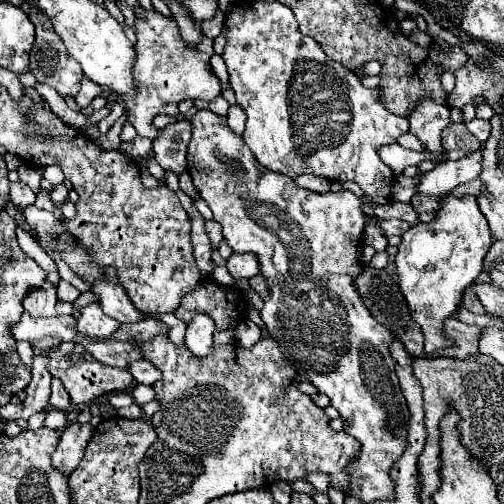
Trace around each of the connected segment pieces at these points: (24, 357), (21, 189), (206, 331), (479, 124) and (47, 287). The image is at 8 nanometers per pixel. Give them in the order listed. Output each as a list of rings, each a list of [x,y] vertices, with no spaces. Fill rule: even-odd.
[[[26,341],[18,342],[17,352],[21,360],[21,363],[23,363],[23,365],[27,365],[27,367],[31,367],[31,363],[33,363],[33,355],[34,355],[31,344]]]
[[[11,183],[11,201],[17,207],[27,207],[35,203],[36,195],[27,183]]]
[[[195,315],[191,323],[187,325],[185,345],[195,357],[207,357],[213,351],[213,331],[215,325],[211,323],[211,317],[207,315]]]
[[[473,119],[471,123],[467,123],[467,129],[481,141],[485,143],[489,139],[489,131],[491,131],[491,125],[489,121],[483,121],[483,119]]]
[[[47,281],[39,291],[31,291],[31,295],[27,295],[27,301],[23,303],[25,311],[31,313],[33,317],[43,317],[43,315],[55,315],[55,303],[57,303],[57,295],[55,295],[55,287]]]

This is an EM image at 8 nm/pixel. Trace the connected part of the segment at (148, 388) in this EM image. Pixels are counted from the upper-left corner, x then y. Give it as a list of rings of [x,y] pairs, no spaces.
[[[139,383],[135,389],[133,389],[133,399],[137,405],[145,405],[147,401],[153,401],[155,399],[155,389],[153,385],[143,385]]]

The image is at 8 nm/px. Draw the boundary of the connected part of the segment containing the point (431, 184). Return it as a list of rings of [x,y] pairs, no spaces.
[[[475,151],[459,161],[441,161],[433,171],[421,175],[415,189],[417,195],[445,197],[455,187],[477,179],[481,173],[481,151]]]

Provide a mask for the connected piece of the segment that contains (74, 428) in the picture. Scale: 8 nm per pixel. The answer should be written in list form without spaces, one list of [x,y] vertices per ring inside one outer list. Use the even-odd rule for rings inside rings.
[[[71,423],[63,429],[59,445],[55,449],[55,453],[51,455],[53,459],[53,467],[57,471],[61,471],[63,475],[71,475],[73,469],[79,465],[79,461],[83,459],[83,451],[87,441],[93,435],[93,425],[91,423]]]

